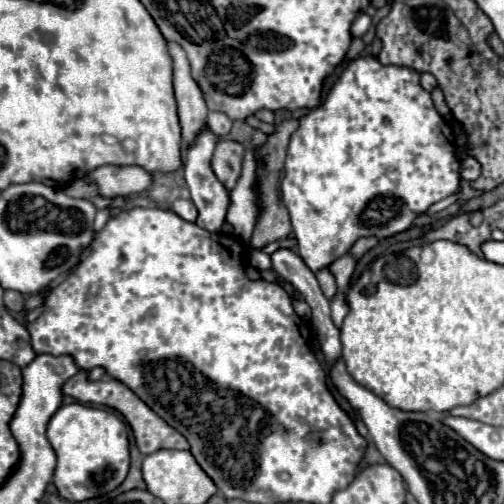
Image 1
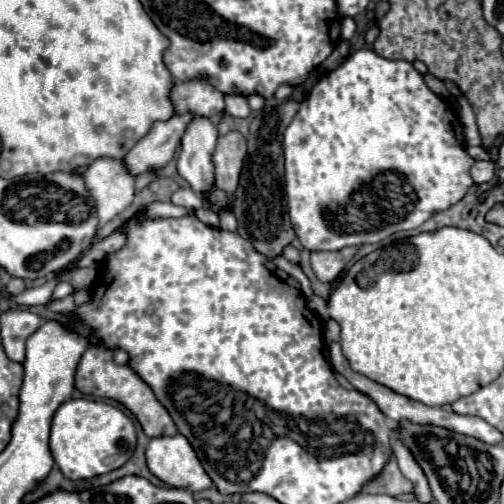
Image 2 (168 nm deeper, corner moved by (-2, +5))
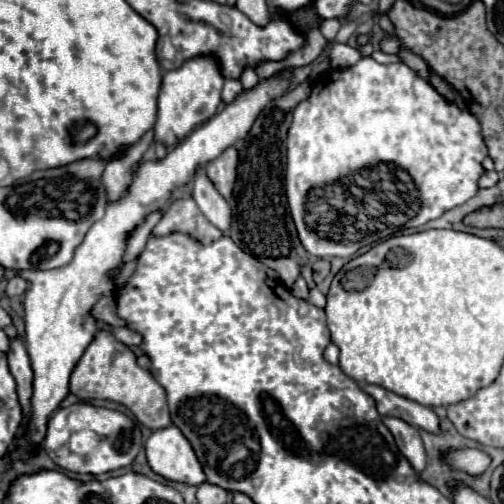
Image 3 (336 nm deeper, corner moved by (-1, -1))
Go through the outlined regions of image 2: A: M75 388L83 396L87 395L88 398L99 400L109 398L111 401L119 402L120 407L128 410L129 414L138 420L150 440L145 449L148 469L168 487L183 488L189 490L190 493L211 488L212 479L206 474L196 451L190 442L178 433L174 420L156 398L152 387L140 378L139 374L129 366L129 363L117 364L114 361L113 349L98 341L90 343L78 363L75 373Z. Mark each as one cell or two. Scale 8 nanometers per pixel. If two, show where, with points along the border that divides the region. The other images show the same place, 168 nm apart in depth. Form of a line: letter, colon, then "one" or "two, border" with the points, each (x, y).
A: two, border (177, 433), (172, 435), (156, 435), (149, 438)

